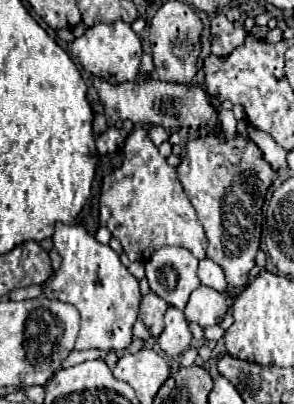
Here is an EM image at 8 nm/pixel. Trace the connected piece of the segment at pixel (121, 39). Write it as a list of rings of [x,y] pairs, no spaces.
[[[124,21],[116,23],[98,23],[94,27],[88,27],[86,33],[72,43],[72,55],[80,61],[84,71],[92,73],[94,77],[100,77],[112,85],[120,85],[126,81],[134,81],[140,73],[140,57],[142,57],[142,43],[138,35],[132,31],[132,27]]]

